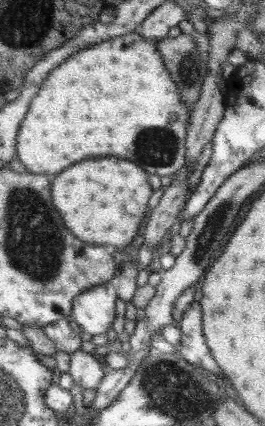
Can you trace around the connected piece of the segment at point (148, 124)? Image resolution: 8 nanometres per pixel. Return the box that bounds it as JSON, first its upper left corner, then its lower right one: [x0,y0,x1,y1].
[19,32,191,175]

